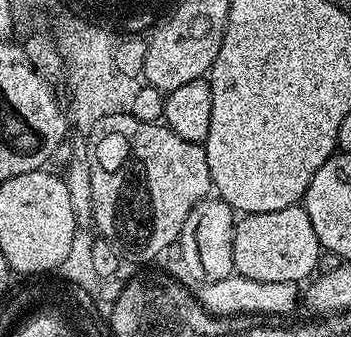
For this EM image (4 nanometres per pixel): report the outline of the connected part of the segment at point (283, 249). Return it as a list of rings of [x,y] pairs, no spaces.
[[[300,204],[279,211],[247,213],[233,226],[231,265],[241,277],[265,283],[301,283],[318,272],[320,257],[323,257],[323,250],[315,235],[315,227],[311,227],[311,219]]]

